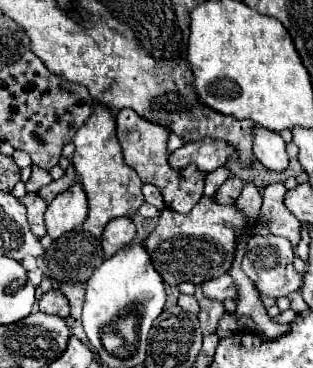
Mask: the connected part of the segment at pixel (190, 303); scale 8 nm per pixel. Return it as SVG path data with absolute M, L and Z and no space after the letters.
M179 294L177 304L179 304L185 312L193 312L193 314L197 314L197 312L199 312L199 304L197 304L195 296L185 296L185 294Z

